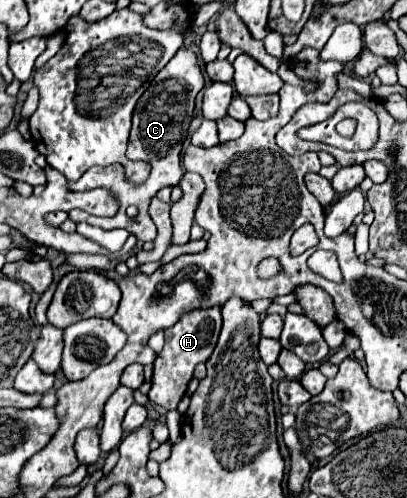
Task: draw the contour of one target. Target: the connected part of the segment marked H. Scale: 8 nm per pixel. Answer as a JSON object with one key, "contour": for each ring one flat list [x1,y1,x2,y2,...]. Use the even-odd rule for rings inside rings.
{"contour":[[199,308,199,310,189,310,185,312,175,326,165,330,165,346,157,354,155,360,155,370,153,370,153,388,149,392,149,400,163,406,163,408,177,408,179,400,183,398,189,380,193,378,193,370,199,362,207,362,211,356,217,336,221,330,221,308]]}

